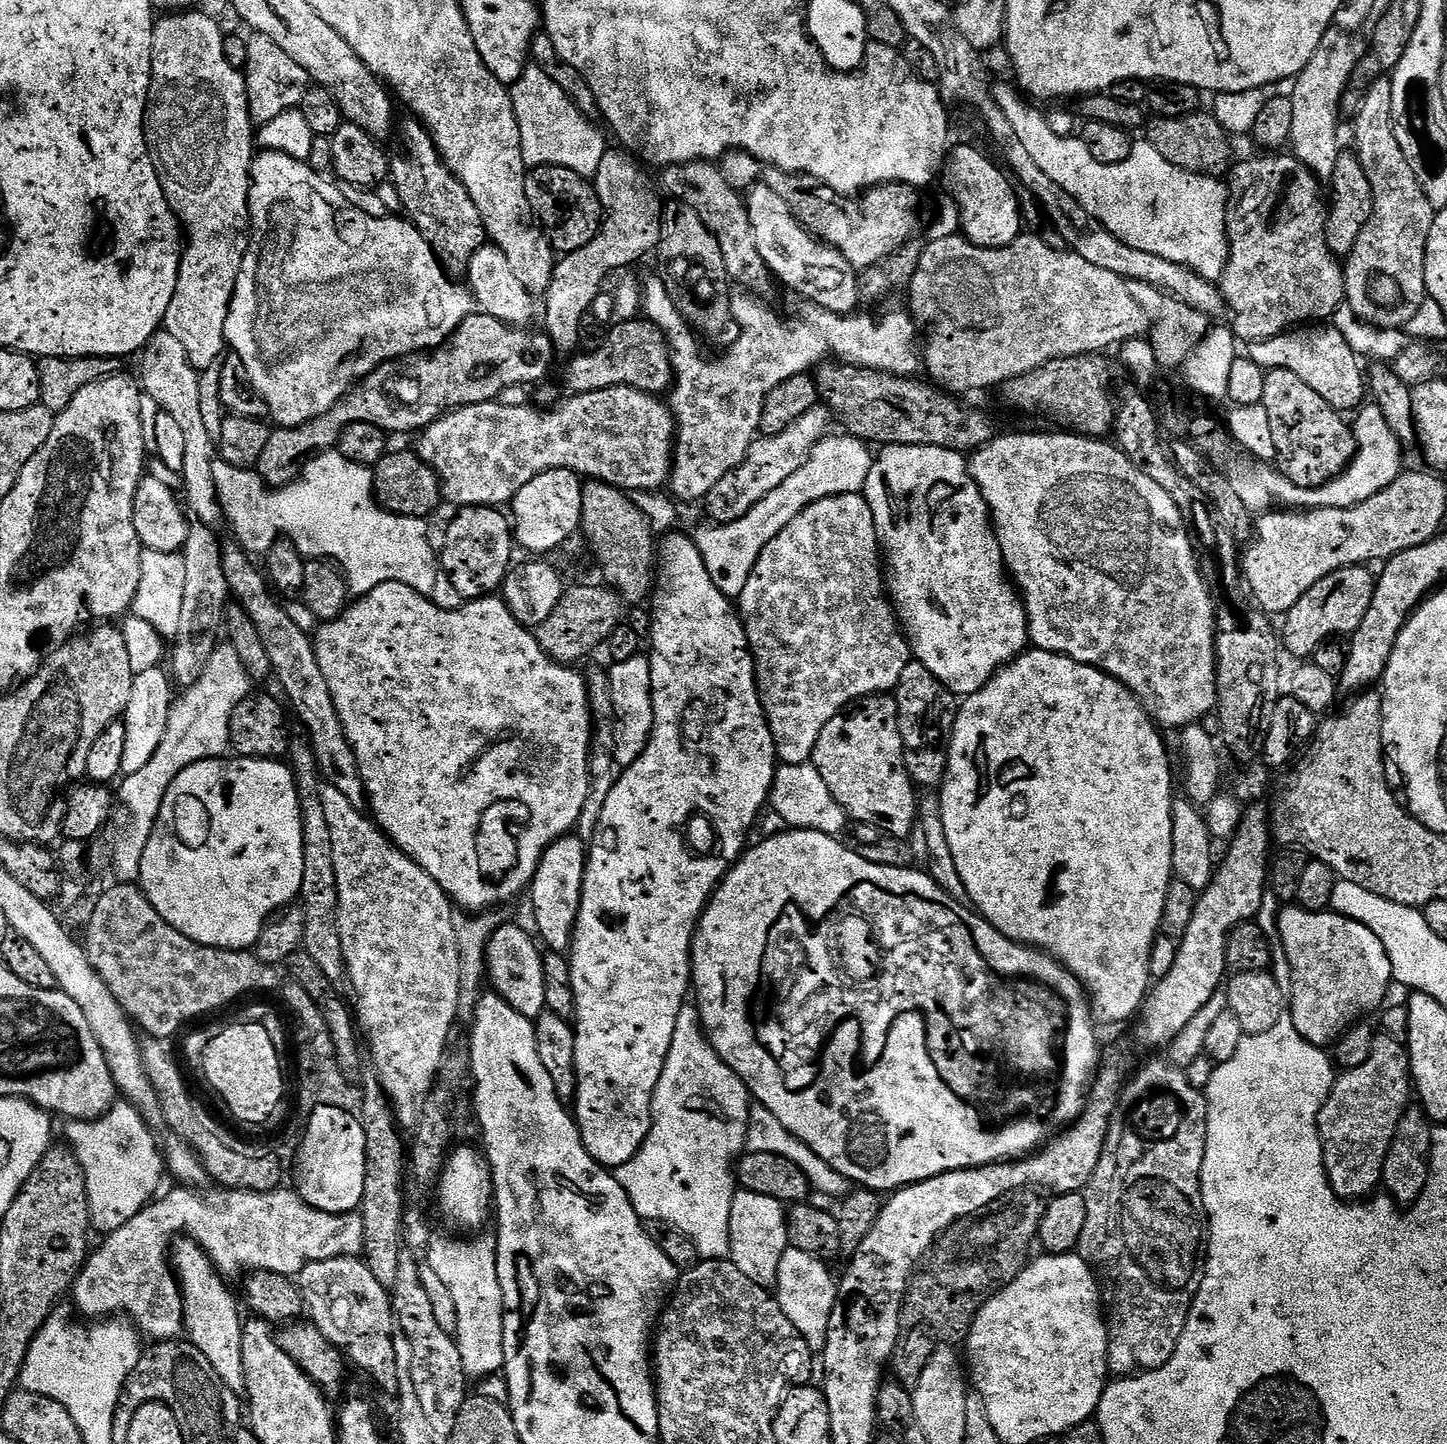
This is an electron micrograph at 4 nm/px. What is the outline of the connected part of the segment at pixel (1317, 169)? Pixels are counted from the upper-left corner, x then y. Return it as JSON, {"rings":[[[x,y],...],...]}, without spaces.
{"rings":[[[1328,31],[1322,42],[1318,42],[1318,50],[1314,50],[1310,62],[1306,62],[1306,66],[1291,85],[1293,88],[1290,99],[1294,120],[1290,152],[1309,172],[1320,178],[1331,177],[1341,153],[1341,149],[1336,148],[1336,123],[1340,120],[1340,112],[1342,113],[1342,101],[1349,91],[1348,83],[1351,82],[1356,68],[1358,72],[1358,56],[1356,60],[1352,40],[1353,37],[1347,32]]]}

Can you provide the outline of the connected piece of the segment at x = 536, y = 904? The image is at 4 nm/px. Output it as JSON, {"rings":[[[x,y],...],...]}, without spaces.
{"rings":[[[576,834],[560,836],[544,851],[536,872],[530,878],[532,884],[532,916],[536,919],[536,932],[539,943],[552,952],[567,953],[572,946],[572,935],[576,929],[578,910],[582,902],[582,882],[586,863],[586,844]]]}

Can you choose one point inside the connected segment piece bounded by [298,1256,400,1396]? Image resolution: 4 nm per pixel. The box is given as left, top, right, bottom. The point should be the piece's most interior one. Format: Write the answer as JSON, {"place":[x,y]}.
{"place":[353,1310]}

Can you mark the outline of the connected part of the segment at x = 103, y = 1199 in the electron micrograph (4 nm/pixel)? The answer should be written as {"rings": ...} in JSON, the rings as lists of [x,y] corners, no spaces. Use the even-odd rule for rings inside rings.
{"rings":[[[125,1100],[115,1101],[108,1112],[98,1119],[68,1120],[63,1124],[64,1134],[69,1141],[66,1142],[75,1153],[76,1160],[84,1171],[84,1181],[87,1182],[89,1223],[101,1234],[117,1232],[159,1193],[158,1188],[162,1182],[162,1174],[165,1175],[166,1164],[152,1134],[153,1129],[137,1108]]]}

